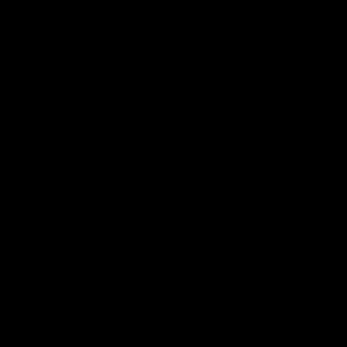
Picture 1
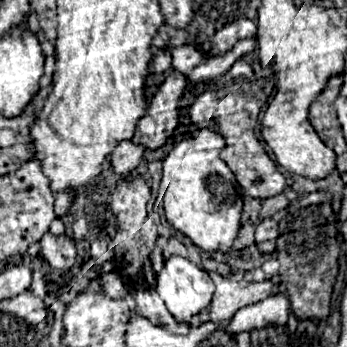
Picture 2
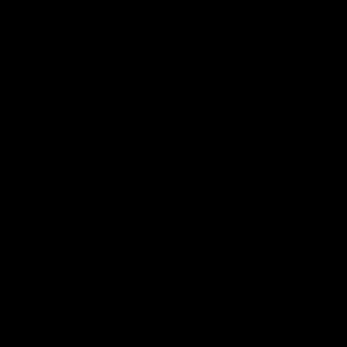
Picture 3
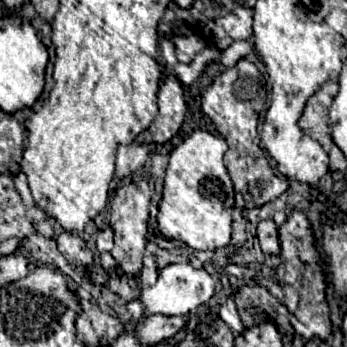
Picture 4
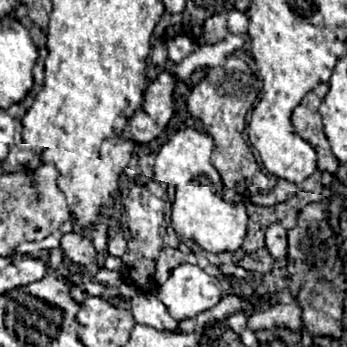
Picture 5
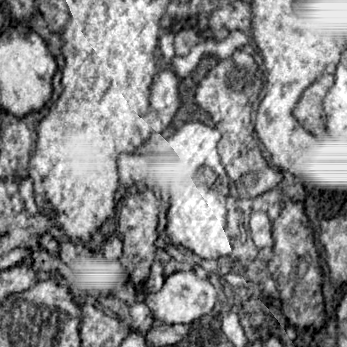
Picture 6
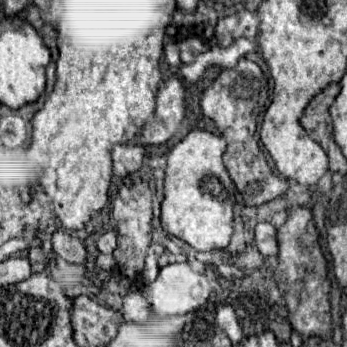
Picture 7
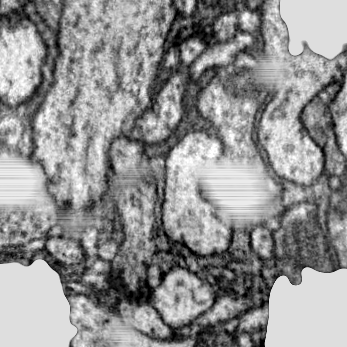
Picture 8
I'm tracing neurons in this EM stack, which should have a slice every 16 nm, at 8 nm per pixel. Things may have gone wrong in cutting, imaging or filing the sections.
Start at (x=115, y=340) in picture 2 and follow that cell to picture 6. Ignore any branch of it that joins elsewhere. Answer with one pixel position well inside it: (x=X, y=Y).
(x=101, y=335)

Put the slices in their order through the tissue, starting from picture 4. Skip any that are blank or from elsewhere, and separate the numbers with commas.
4, 6, 7, 5, 8, 2

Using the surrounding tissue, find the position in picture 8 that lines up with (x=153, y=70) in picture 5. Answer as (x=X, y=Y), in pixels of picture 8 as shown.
(x=166, y=74)

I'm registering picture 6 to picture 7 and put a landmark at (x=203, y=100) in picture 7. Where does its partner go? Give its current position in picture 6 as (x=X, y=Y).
(x=197, y=92)

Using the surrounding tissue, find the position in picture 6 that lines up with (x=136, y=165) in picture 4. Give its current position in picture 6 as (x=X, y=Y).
(x=139, y=176)

